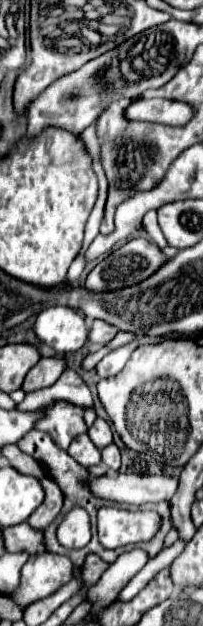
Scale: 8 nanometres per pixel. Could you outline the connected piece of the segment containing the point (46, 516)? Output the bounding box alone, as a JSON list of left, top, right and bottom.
[28,477,64,529]

